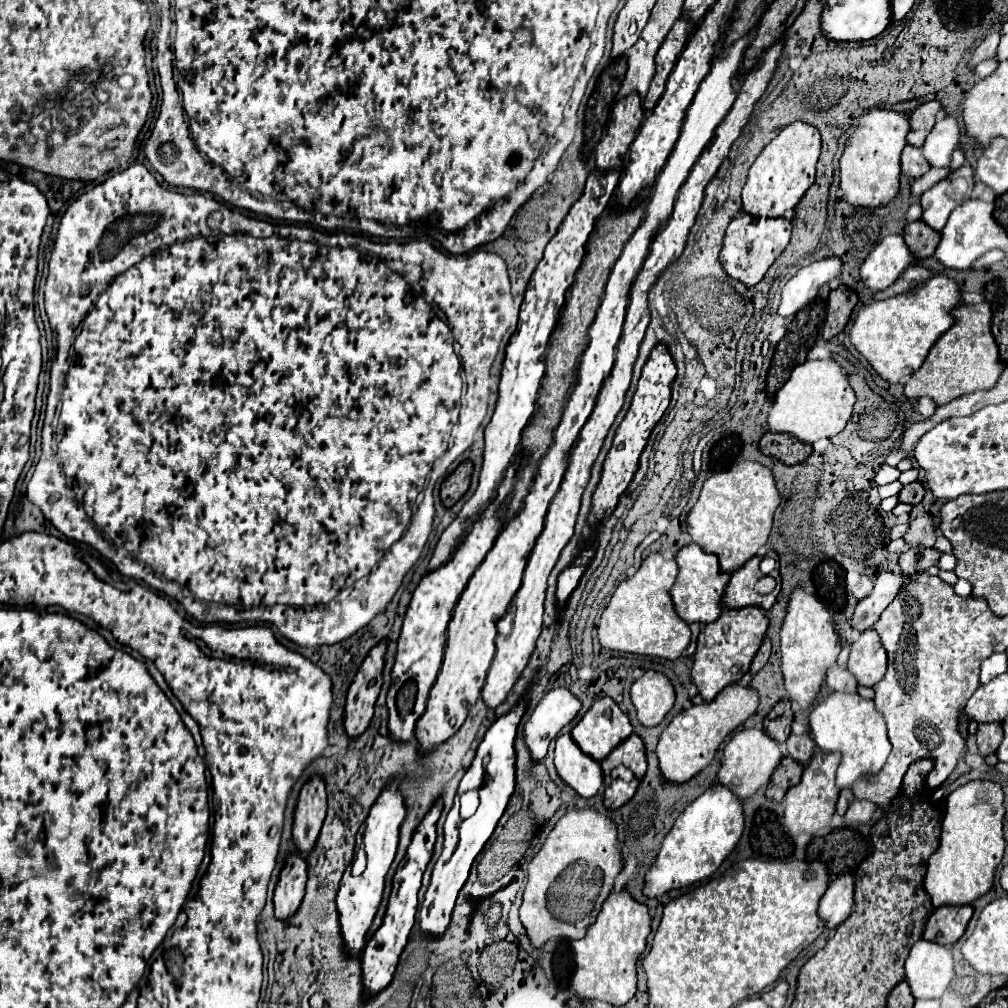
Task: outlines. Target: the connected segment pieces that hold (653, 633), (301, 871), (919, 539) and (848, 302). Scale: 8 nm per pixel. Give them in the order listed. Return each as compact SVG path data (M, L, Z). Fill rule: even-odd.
M660 552L650 554L640 570L618 584L612 594L600 624L598 624L598 640L604 648L616 652L630 652L654 658L676 660L690 644L690 628L688 624L674 612L674 602L670 598L670 588L678 578L678 564L674 560L662 558Z
M292 852L286 858L286 868L280 872L280 880L274 892L274 908L278 920L286 922L294 916L294 912L298 912L304 900L306 880L306 860L298 852Z
M922 516L922 518L910 520L910 530L906 532L904 540L908 546L916 546L916 544L934 546L938 536L940 536L940 530L932 524L930 516Z
M844 284L830 292L828 316L826 316L826 324L824 324L824 332L822 332L824 340L832 340L834 336L838 336L844 330L856 302L858 302L858 294Z

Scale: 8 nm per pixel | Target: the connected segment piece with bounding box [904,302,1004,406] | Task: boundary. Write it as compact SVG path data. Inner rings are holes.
M988 302L980 304L966 304L954 310L956 324L938 338L938 342L930 348L930 354L922 368L914 372L910 382L904 386L906 398L920 398L928 396L938 406L948 404L960 396L978 392L978 390L992 390L1002 374L1004 362L998 356L998 346L994 342L990 322L992 322L992 308Z

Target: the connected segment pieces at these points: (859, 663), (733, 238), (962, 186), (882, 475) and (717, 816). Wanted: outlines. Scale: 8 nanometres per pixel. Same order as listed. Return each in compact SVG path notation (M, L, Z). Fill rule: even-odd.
M874 628L864 630L860 638L850 646L848 670L854 674L860 686L874 686L886 674L888 658L886 648L880 642L880 636Z
M740 212L726 228L724 248L722 248L722 256L720 256L724 270L732 278L744 282L746 286L756 286L764 278L768 268L774 264L774 260L788 246L790 234L792 234L792 220L788 220L788 218L762 218L754 224L754 216Z
M960 166L948 178L922 194L922 220L936 230L942 230L956 206L970 200L974 188L972 166Z
M883 464L874 477L874 481L879 485L886 485L896 481L901 472L896 467Z
M712 784L702 796L698 796L674 822L670 834L664 838L656 862L646 872L644 894L648 898L660 898L672 888L686 888L696 882L708 880L724 862L724 858L736 848L744 832L744 806L742 800L722 784Z

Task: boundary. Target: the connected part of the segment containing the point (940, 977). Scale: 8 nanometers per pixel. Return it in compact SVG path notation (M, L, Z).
M918 940L906 958L906 980L916 998L940 998L952 982L952 952L948 946Z

